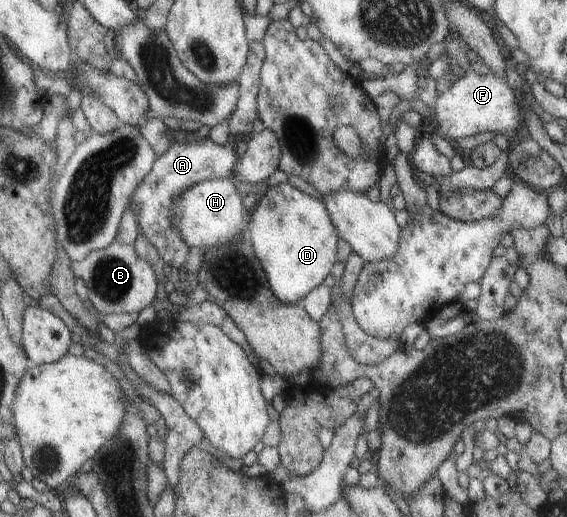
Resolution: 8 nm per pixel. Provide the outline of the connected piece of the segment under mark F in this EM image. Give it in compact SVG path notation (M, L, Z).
M469 70L454 81L448 90L436 96L431 118L434 126L437 126L438 136L451 143L455 143L458 138L487 131L505 135L510 140L521 124L520 110L517 96L510 91L504 79L497 78L493 73L478 75Z

